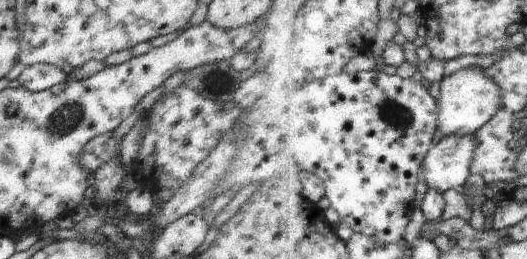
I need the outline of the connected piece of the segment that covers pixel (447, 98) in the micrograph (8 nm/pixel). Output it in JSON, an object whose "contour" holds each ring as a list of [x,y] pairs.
{"contour":[[[466,67],[447,75],[441,84],[440,128],[443,138],[452,134],[476,134],[502,109],[502,86],[481,67]]]}

